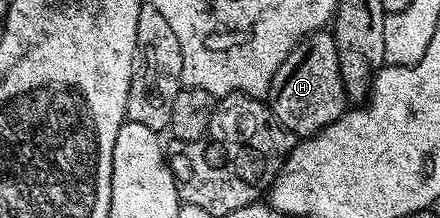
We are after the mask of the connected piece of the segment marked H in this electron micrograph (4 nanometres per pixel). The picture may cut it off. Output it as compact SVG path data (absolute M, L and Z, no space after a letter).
M326 29L315 31L302 38L285 56L281 68L271 81L269 105L275 119L291 134L300 139L310 138L313 134L333 124L349 109L349 99L343 81L341 68L337 64L337 44L334 33Z

